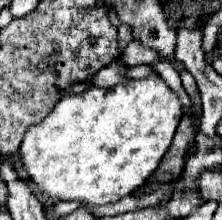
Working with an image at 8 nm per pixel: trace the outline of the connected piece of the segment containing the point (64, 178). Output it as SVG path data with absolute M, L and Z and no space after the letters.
M150 74L142 80L128 80L128 84L118 84L108 90L94 86L82 94L64 96L40 124L28 128L20 146L22 164L26 172L34 176L34 184L54 200L80 200L84 204L118 202L134 194L158 168L172 144L182 114L184 110L178 96L158 74Z

